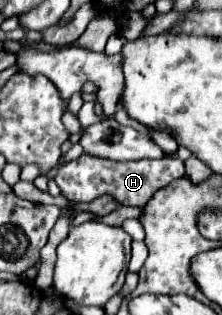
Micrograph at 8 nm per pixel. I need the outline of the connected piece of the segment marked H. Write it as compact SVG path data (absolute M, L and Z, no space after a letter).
M82 152L80 158L64 164L64 168L60 168L54 180L68 200L90 202L96 196L110 194L124 206L146 206L146 202L154 196L154 192L158 192L160 188L168 186L172 180L182 176L184 176L184 164L178 158L164 158L164 160L144 158L136 162L114 162Z

